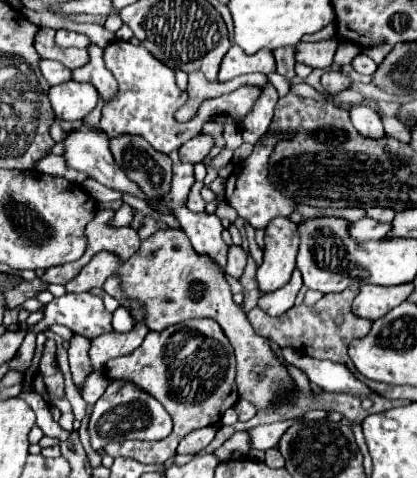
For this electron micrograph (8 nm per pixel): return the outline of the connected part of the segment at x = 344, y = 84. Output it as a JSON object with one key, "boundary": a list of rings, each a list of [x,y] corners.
{"boundary":[[[325,71],[323,77],[321,77],[321,85],[323,85],[325,91],[335,95],[335,93],[339,93],[343,89],[349,89],[351,79],[343,71]]]}

